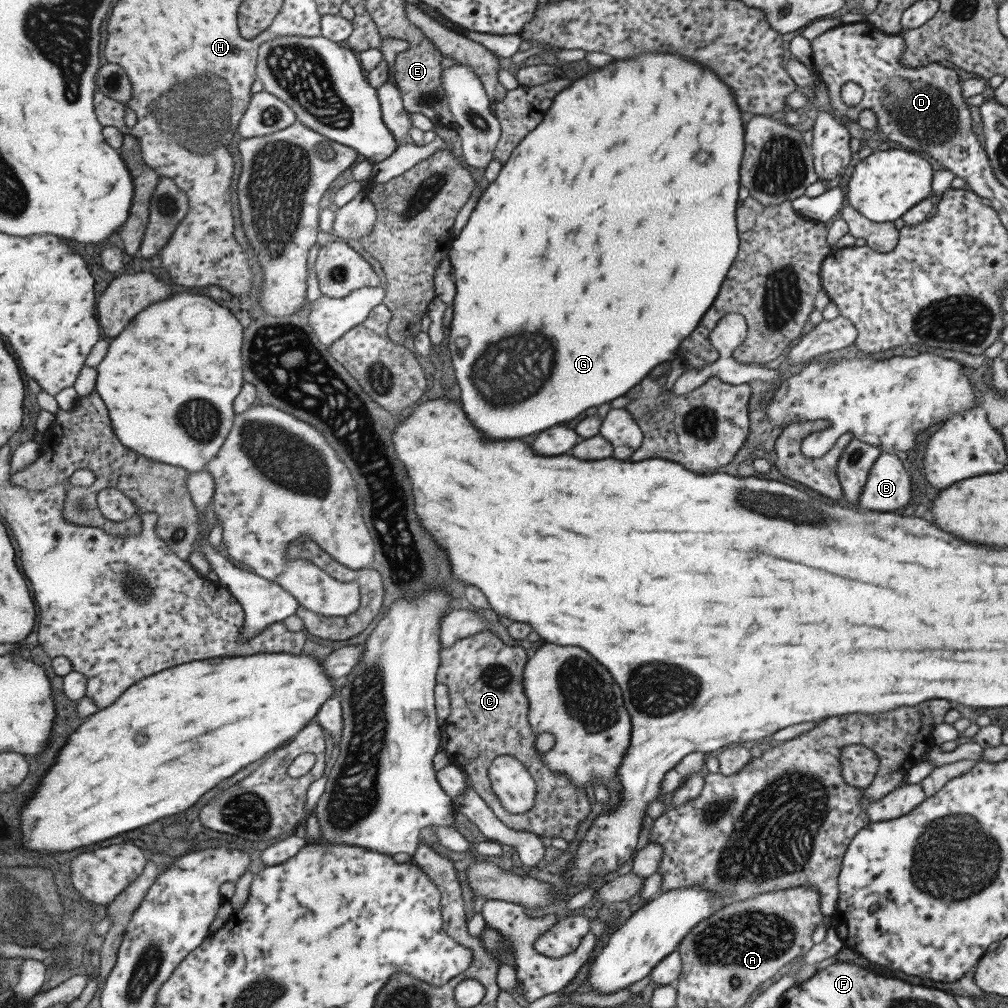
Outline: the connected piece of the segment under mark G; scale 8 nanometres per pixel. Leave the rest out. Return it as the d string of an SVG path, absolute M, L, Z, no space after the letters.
M638 52L628 58L612 60L605 66L597 67L596 71L571 80L567 88L552 98L541 123L511 151L495 180L481 192L468 221L445 253L453 268L451 275L456 285L455 296L449 304L452 318L447 340L451 364L460 390L460 402L465 402L469 420L486 439L527 440L549 426L569 422L587 408L624 396L653 367L678 354L680 342L692 333L715 300L739 248L735 211L743 154L742 116L730 88L712 70L704 66L700 68L694 60L670 52Z

